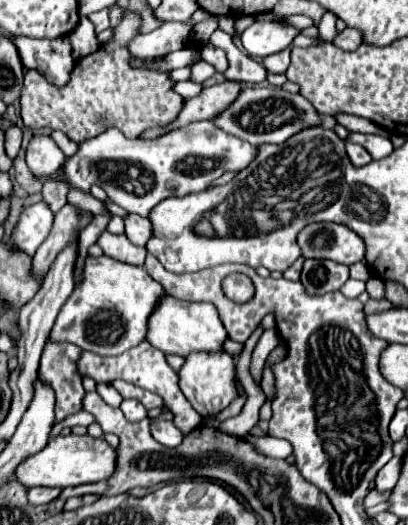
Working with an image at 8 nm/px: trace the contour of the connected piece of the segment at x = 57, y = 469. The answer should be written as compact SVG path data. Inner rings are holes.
M88 434L56 436L48 442L48 446L42 452L38 452L36 456L30 456L30 460L24 460L16 468L16 478L26 488L34 488L34 486L66 488L66 486L78 486L78 484L92 484L114 476L118 468L116 460L118 460L116 448L112 448L104 438L92 438Z

